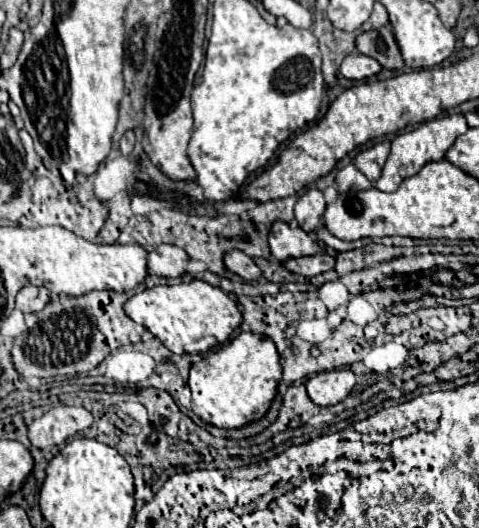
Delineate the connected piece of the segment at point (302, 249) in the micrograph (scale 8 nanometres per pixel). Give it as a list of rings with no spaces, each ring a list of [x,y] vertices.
[[[283,221],[271,225],[269,247],[271,247],[271,255],[277,261],[319,253],[319,245],[303,229],[291,227],[289,223],[283,223]]]

